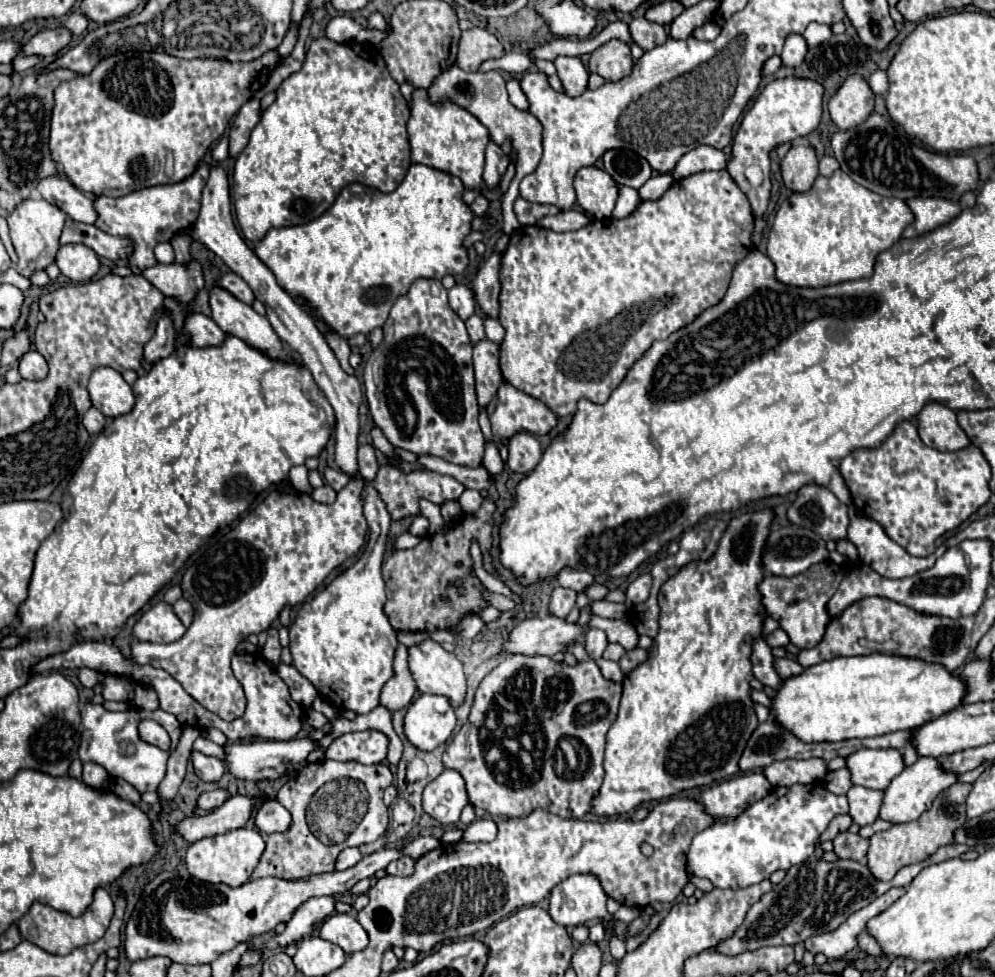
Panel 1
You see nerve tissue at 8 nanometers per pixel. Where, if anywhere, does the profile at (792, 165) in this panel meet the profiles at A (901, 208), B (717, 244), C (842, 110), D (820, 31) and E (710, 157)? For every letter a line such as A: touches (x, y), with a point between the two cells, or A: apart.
A: touches (807, 188)
B: apart
C: apart
D: apart
E: apart

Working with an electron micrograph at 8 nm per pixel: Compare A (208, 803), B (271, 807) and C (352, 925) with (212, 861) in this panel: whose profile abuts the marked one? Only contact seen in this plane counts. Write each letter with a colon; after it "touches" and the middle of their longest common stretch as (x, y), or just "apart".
A: apart
B: touches (260, 832)
C: apart

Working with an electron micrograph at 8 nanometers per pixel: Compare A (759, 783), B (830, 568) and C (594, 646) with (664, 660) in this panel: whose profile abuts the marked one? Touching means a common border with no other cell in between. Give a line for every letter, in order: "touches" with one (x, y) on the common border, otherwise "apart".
A: touches (712, 784)
B: touches (759, 596)
C: apart

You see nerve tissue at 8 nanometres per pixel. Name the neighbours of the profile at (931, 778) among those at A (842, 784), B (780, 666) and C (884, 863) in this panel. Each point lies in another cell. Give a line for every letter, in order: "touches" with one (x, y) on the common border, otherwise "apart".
A: apart
B: apart
C: touches (929, 808)

